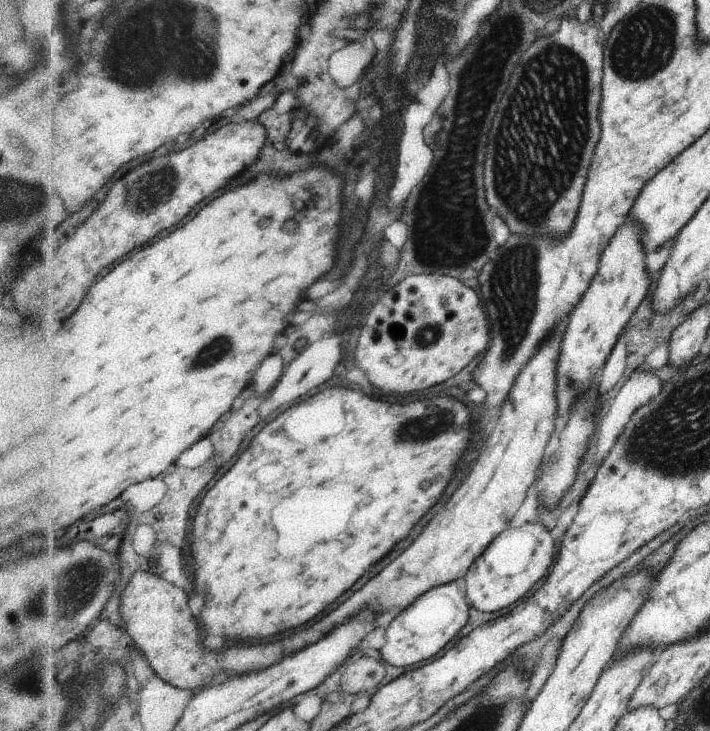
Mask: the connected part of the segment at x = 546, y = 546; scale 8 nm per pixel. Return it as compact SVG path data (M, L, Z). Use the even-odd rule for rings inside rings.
M540 522L508 528L474 562L466 574L466 590L473 607L480 612L504 610L521 598L544 576L556 560L552 532Z

